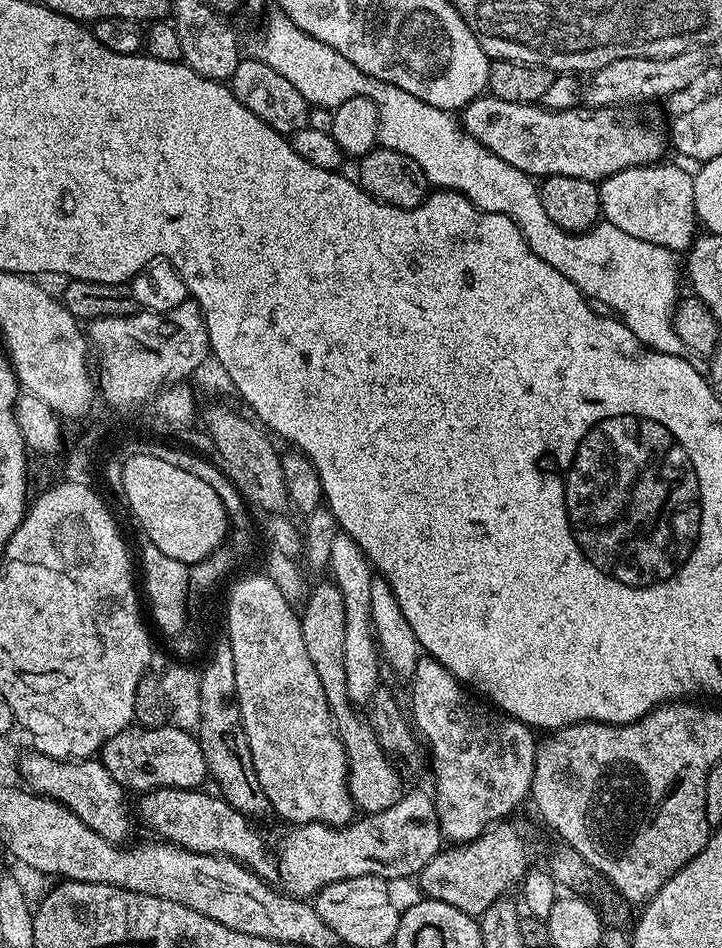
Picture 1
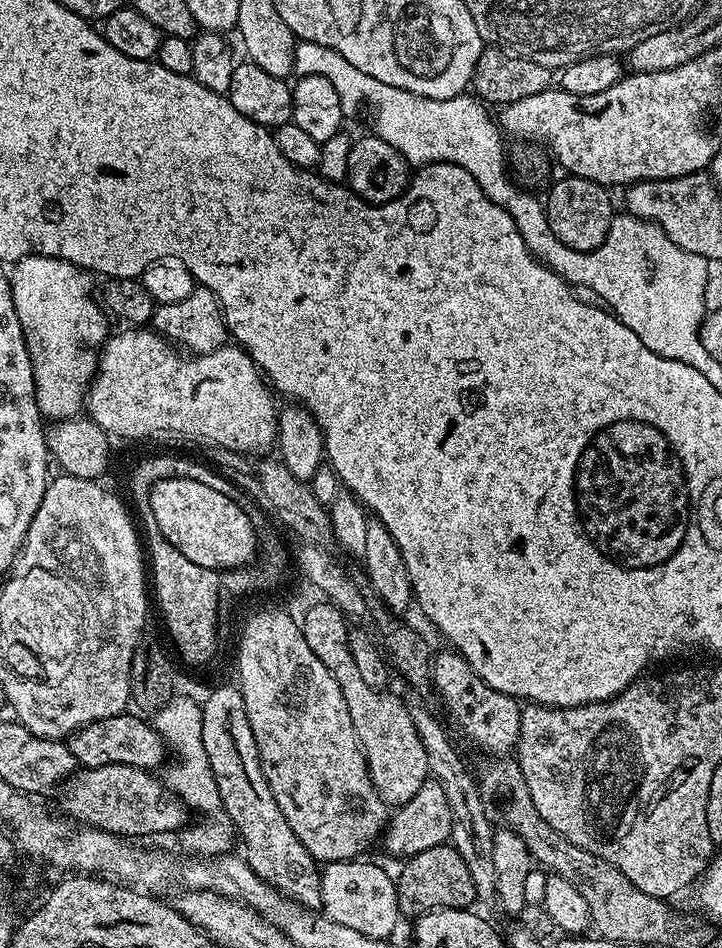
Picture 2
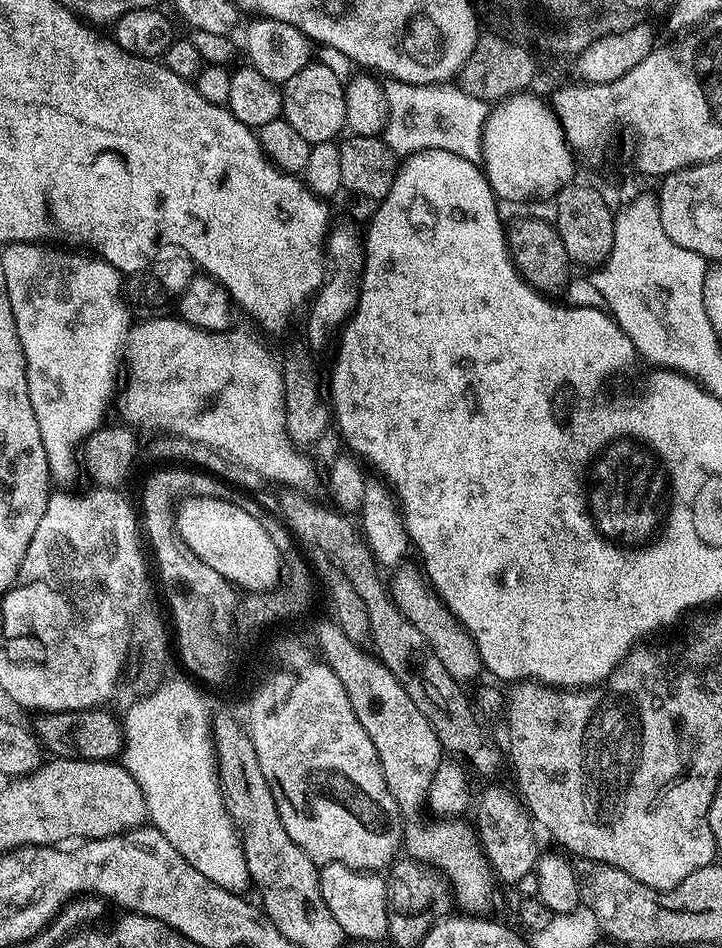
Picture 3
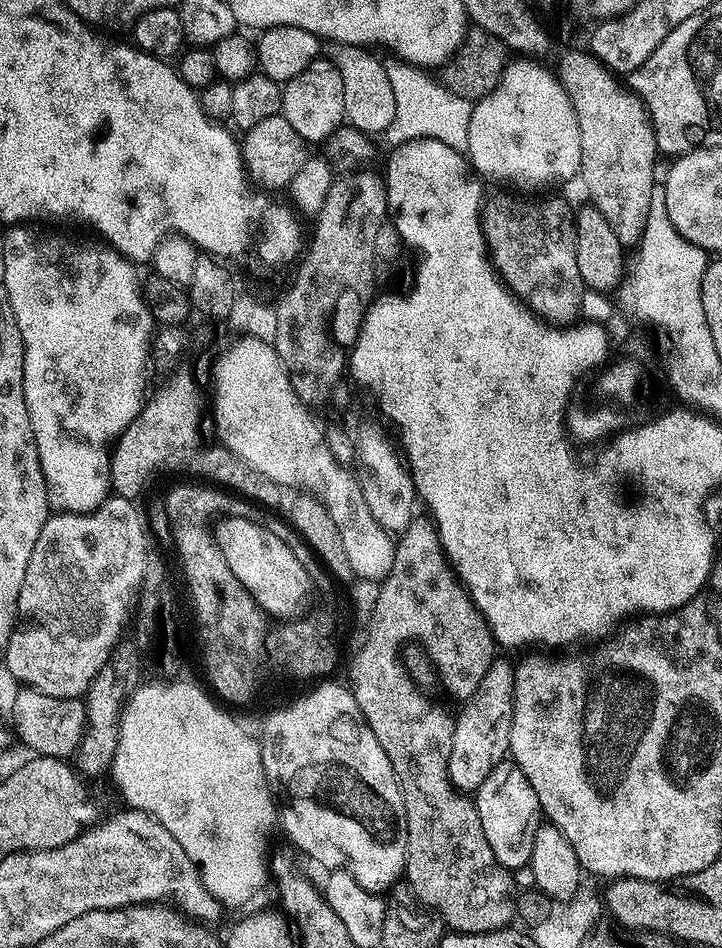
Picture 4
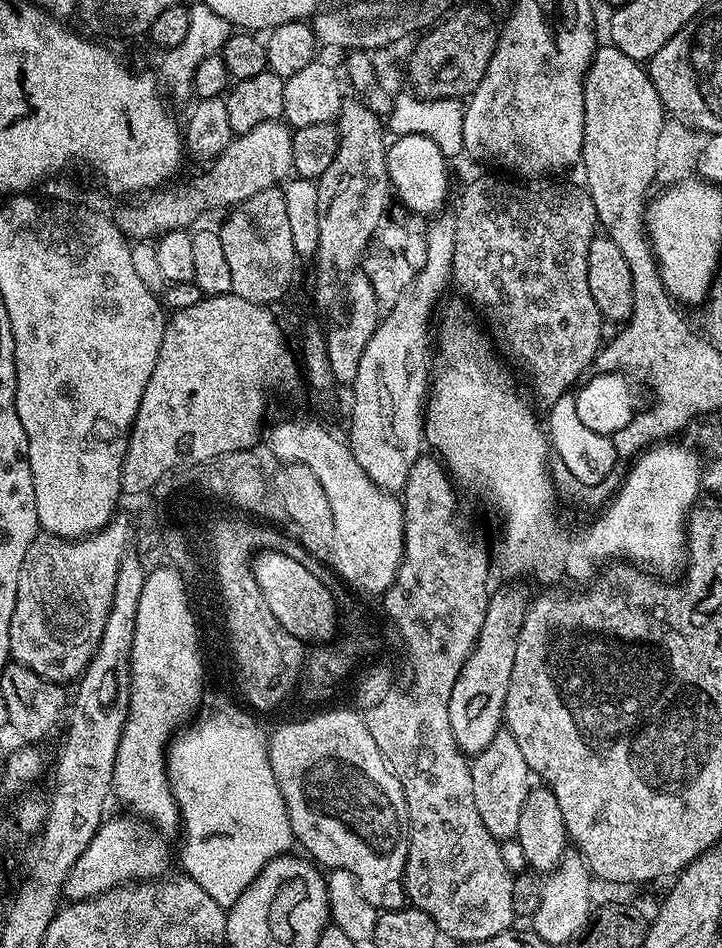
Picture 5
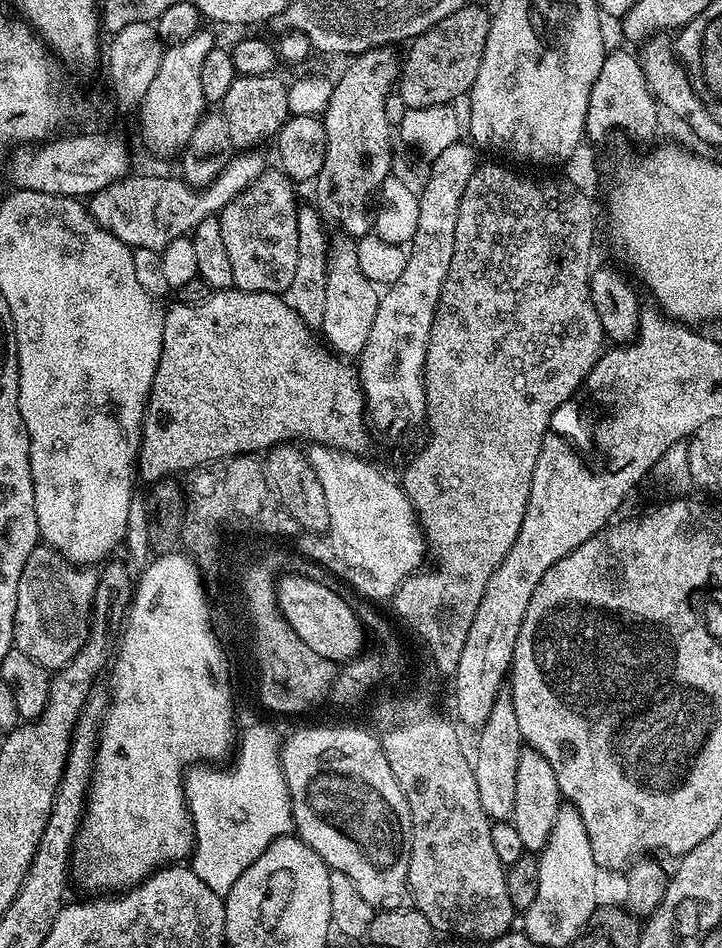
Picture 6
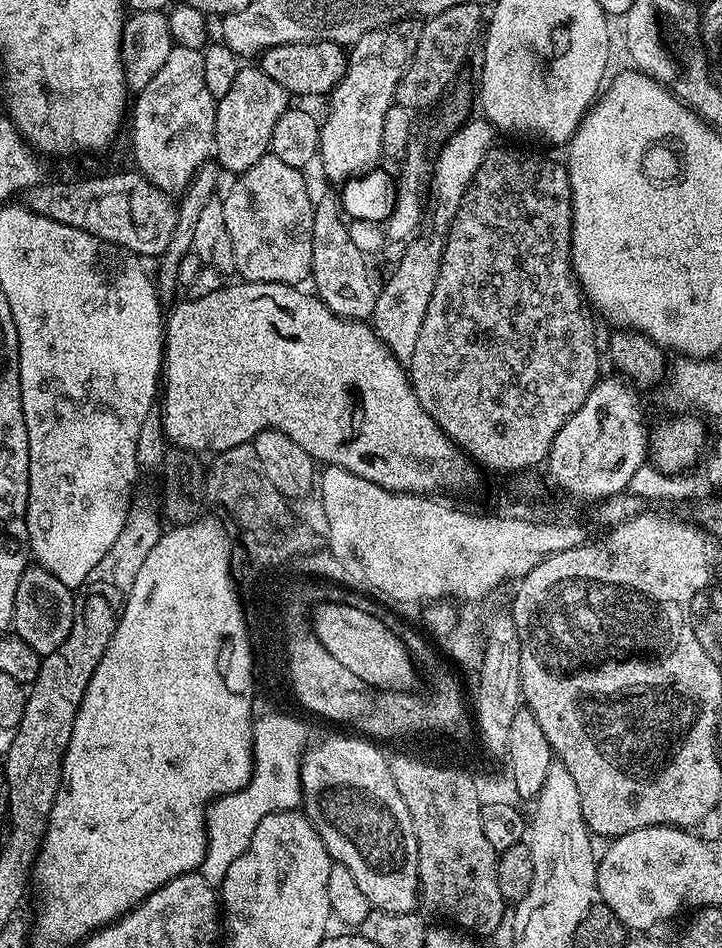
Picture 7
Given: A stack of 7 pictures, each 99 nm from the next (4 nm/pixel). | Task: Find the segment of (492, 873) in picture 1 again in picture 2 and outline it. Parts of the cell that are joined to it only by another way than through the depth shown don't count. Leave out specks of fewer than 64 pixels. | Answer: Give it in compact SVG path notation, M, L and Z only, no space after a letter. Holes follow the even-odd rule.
M445 842L430 850L422 850L422 854L407 857L401 864L404 865L400 868L400 876L395 877L401 917L415 918L433 908L468 908L476 900L470 870L451 843Z

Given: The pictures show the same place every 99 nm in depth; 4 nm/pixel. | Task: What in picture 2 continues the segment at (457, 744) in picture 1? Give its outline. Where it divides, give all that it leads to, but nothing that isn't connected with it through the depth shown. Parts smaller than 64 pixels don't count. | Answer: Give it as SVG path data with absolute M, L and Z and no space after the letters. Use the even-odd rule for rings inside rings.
M455 650L448 652L432 652L431 691L440 692L444 704L448 707L448 716L456 723L456 728L476 748L488 754L508 754L516 747L516 739L520 737L521 701L515 696L507 696L494 690L464 660L463 654Z

